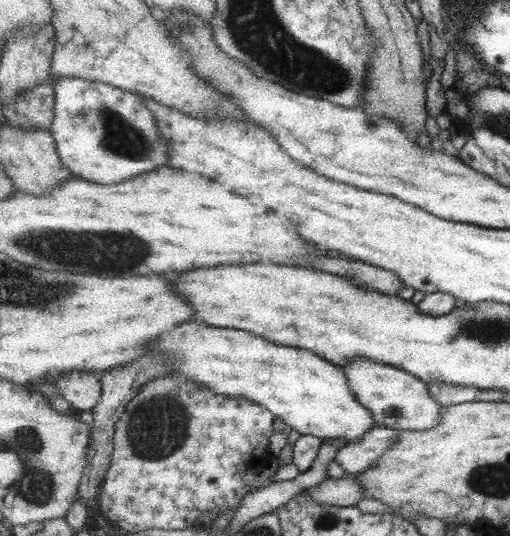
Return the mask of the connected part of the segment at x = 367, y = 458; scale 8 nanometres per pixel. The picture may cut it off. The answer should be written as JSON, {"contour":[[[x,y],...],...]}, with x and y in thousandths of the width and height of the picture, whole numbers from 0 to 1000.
{"contour":[[[739,793],[694,826],[678,828],[661,845],[657,860],[680,886],[706,886],[745,866],[757,841],[780,823],[780,812],[780,802]]]}

